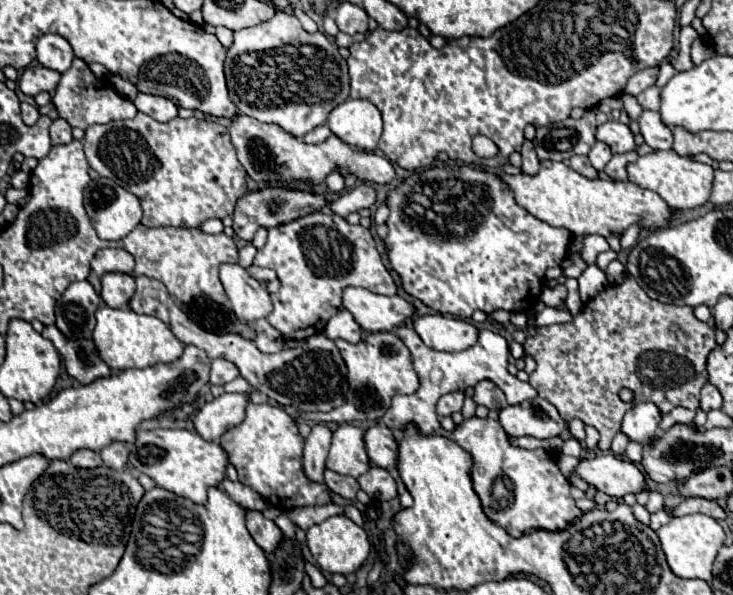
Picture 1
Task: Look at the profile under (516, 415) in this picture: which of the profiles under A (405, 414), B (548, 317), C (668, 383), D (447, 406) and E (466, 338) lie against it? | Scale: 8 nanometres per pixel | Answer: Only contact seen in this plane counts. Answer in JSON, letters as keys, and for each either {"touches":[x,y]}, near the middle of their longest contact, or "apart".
{"A":{"touches":[522,401]},"B":"apart","C":{"touches":[554,407]},"D":"apart","E":"apart"}

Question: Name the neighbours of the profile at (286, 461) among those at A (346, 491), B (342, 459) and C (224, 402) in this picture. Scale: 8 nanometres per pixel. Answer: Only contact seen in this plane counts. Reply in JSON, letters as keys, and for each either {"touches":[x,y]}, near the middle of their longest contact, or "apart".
{"A":{"touches":[329,488]},"B":"apart","C":{"touches":[237,425]}}

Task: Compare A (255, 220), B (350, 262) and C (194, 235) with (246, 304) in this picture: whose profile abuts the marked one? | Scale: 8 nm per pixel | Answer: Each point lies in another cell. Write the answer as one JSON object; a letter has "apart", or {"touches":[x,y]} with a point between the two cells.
{"A":"apart","B":{"touches":[272,306]},"C":{"touches":[220,278]}}

